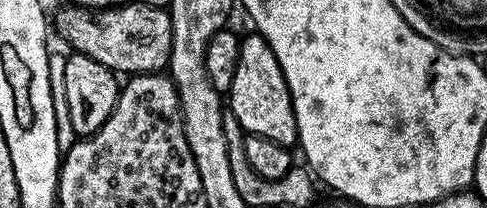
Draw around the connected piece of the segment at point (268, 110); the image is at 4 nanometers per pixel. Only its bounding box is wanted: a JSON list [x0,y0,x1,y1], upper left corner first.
[229,32,299,148]

